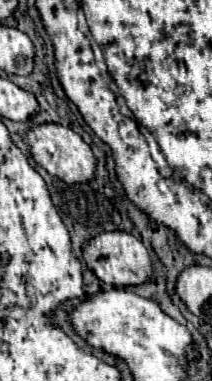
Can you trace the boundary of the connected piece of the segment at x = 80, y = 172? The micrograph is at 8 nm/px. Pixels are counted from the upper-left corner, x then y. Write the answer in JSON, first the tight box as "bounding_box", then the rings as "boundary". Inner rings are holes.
{"bounding_box":[24,122,96,184],"boundary":[[[46,122],[46,124],[38,124],[38,126],[30,128],[26,132],[24,140],[28,142],[32,158],[36,160],[36,164],[40,164],[50,176],[56,176],[56,178],[64,180],[66,184],[88,182],[88,180],[94,178],[96,160],[92,156],[92,150],[72,128],[64,128],[60,124]]]}

